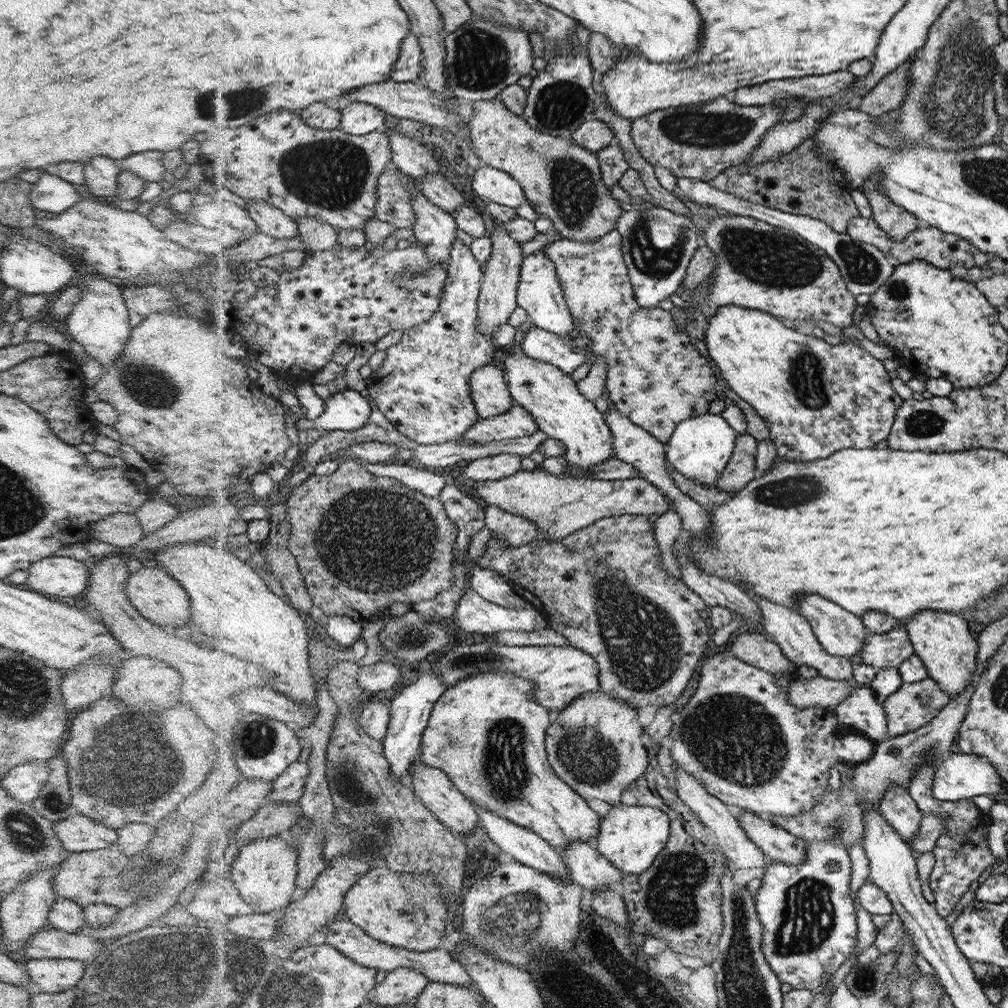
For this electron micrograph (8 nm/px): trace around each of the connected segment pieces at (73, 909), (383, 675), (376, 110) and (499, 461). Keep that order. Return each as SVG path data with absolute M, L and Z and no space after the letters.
M58 898L52 905L49 915L49 927L69 933L80 931L86 925L83 907L67 898Z
M378 662L364 667L358 680L362 690L369 694L376 692L393 692L396 684L402 678L401 664L396 662Z
M356 101L343 105L342 111L342 130L358 136L386 129L393 121L382 107L367 102Z
M492 454L469 463L464 476L473 482L500 480L520 471L522 459L518 454Z

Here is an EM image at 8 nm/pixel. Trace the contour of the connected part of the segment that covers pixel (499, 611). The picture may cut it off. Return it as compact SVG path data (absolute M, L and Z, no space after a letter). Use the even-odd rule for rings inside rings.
M468 557L463 558L463 564L467 566L465 576L468 578L467 593L461 598L458 610L455 612L454 627L459 632L465 632L466 634L474 634L474 632L480 632L480 634L492 634L498 631L513 630L513 631L531 631L545 629L547 626L547 619L545 619L531 604L527 603L524 608L503 608L482 598L470 584L470 578L473 571L474 561Z

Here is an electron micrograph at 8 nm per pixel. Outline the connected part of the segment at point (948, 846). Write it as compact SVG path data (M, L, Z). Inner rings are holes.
M930 763L927 766L920 767L918 774L912 778L907 790L911 796L918 802L919 810L923 815L926 814L945 814L944 828L942 834L938 837L933 848L935 863L929 878L930 888L933 890L936 909L943 918L950 916L956 908L960 898L968 892L970 884L986 868L1002 862L992 854L987 841L988 818L986 814L980 814L980 810L974 804L972 799L962 799L956 802L938 800L932 794L933 781L935 780L935 766Z

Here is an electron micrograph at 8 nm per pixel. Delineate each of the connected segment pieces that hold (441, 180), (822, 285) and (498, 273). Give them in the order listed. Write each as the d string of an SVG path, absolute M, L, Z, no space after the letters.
M428 174L424 178L422 190L434 205L440 206L448 214L456 214L462 206L465 206L464 194L444 176L444 174Z
M722 216L705 224L704 240L706 246L715 256L716 269L711 280L709 305L714 308L738 306L770 313L776 318L790 320L819 320L830 322L841 329L853 326L852 312L856 308L856 300L850 294L847 281L839 271L839 265L810 241L802 236L768 224L750 216Z
M498 220L493 221L495 229L488 234L492 240L492 255L484 264L483 284L479 294L478 310L481 320L479 332L486 332L487 336L494 338L494 332L498 326L508 323L510 314L514 312L514 308L519 306L516 304L516 286L518 284L518 272L522 264L522 252L520 252L520 242L515 238L510 238L506 226Z

